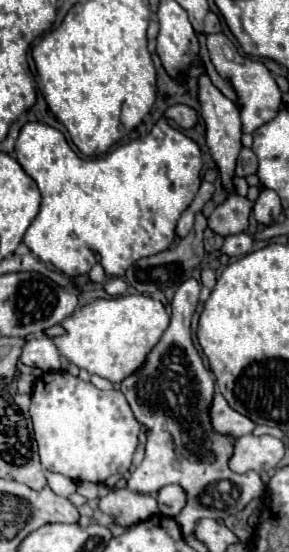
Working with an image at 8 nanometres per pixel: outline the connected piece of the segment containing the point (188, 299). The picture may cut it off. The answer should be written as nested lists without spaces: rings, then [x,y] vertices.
[[[188,278],[174,294],[170,304],[170,326],[162,334],[160,342],[152,348],[146,362],[120,382],[120,390],[136,420],[146,426],[148,432],[144,460],[126,480],[126,488],[142,494],[154,494],[166,484],[178,484],[184,488],[186,506],[176,516],[184,536],[194,532],[198,520],[226,518],[228,508],[246,508],[252,498],[264,494],[264,482],[258,472],[236,474],[230,470],[228,460],[232,458],[234,438],[212,428],[208,412],[214,398],[214,378],[196,352],[190,334],[190,318],[196,310],[198,296],[200,284],[194,278]]]

